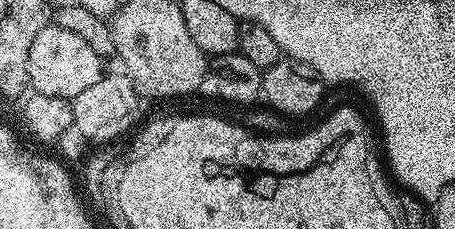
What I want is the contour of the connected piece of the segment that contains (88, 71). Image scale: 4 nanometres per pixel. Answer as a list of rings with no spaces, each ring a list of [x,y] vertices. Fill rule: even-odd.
[[[50,23],[48,28],[39,30],[35,42],[31,42],[31,50],[27,54],[27,84],[33,92],[51,94],[55,98],[72,101],[73,97],[83,94],[94,82],[99,82],[103,75],[103,57],[95,54],[83,38],[63,30],[58,24]]]

